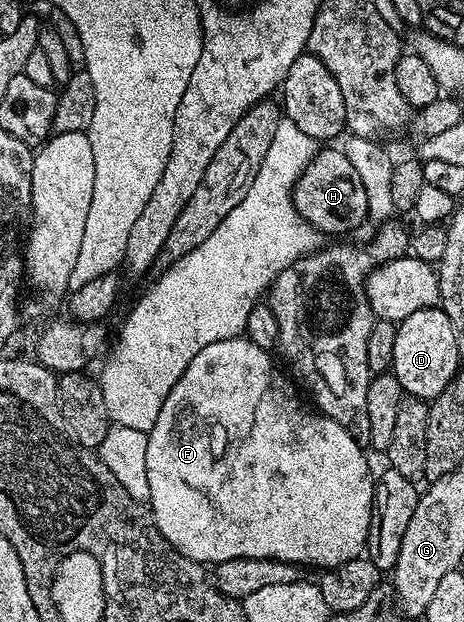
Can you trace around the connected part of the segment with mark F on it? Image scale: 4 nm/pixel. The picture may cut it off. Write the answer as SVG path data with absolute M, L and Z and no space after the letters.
M245 337L212 341L212 345L204 345L192 361L188 361L188 369L172 385L172 393L164 401L160 409L160 417L156 417L156 425L147 434L147 481L150 497L148 506L154 515L154 523L160 533L184 557L195 559L203 565L217 565L224 561L232 561L236 557L252 557L253 559L275 559L285 563L305 565L307 568L329 569L336 565L344 565L344 561L359 558L365 552L366 538L370 528L370 514L374 504L375 476L370 476L370 463L366 460L363 444L353 439L336 421L308 408L302 404L298 396L299 388L289 378L282 376L283 368L276 362L271 352L260 349L260 345L252 345Z

